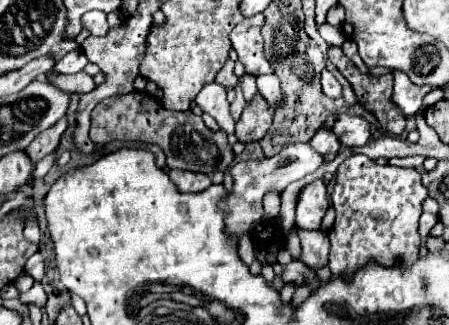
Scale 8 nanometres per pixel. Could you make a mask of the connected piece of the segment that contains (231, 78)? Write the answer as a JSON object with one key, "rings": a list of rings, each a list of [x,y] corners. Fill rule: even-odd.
{"rings":[[[228,60],[224,64],[224,68],[218,72],[216,82],[222,84],[222,86],[226,86],[226,88],[236,88],[240,84],[240,78],[234,74],[234,62],[232,60]]]}

